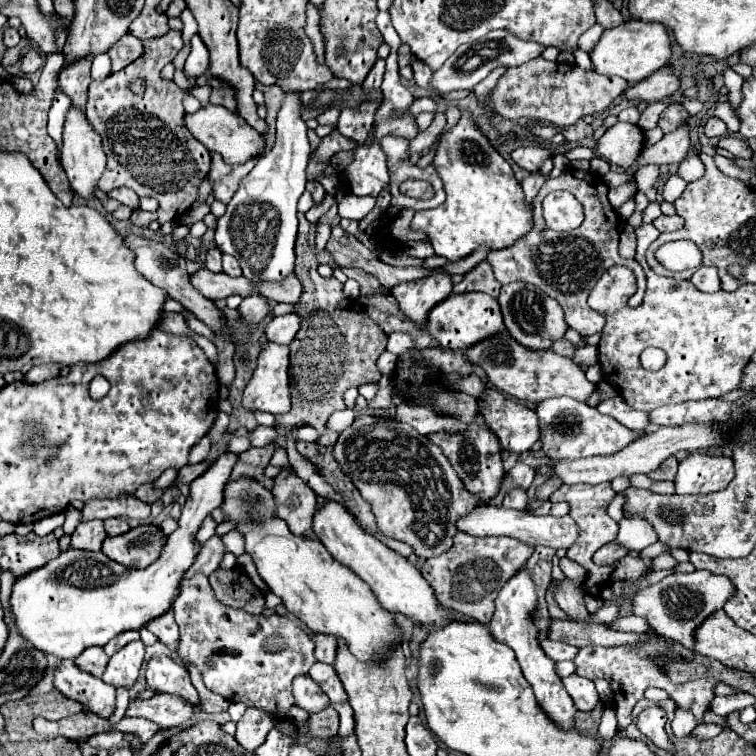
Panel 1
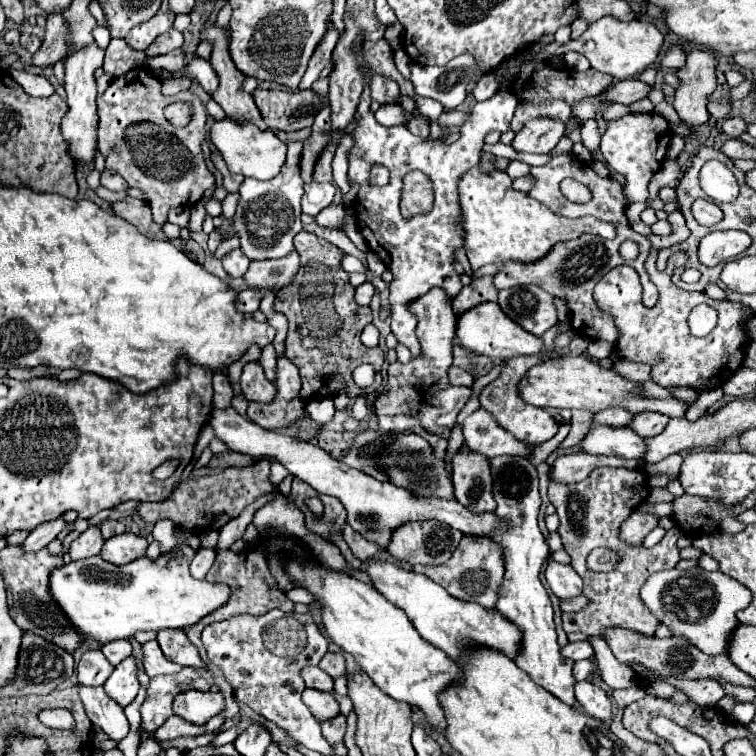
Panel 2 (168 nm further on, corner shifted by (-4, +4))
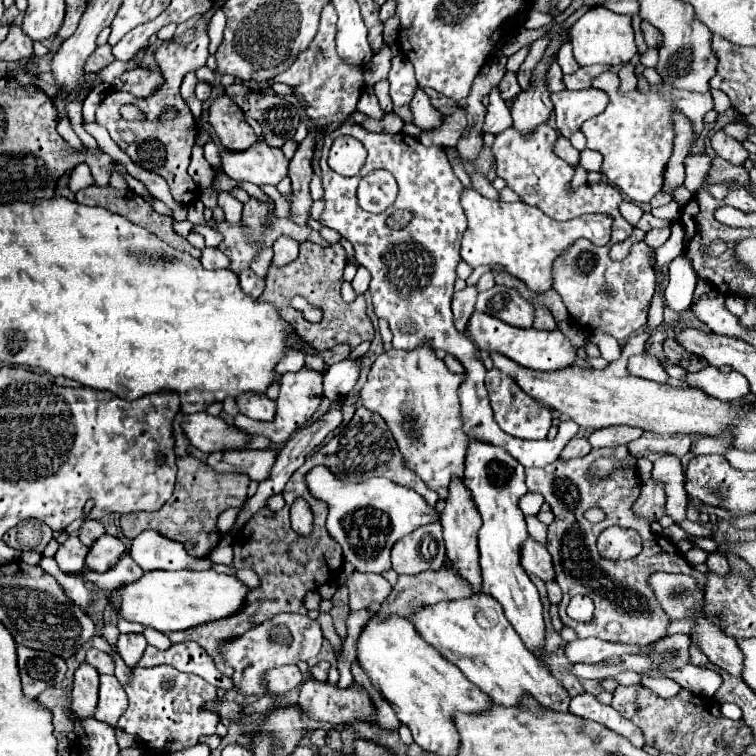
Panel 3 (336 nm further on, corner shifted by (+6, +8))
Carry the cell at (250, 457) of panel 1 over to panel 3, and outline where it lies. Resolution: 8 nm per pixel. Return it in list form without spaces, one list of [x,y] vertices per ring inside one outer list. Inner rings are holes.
[[[184,430],[176,434],[176,464],[178,464],[178,476],[176,476],[176,488],[172,498],[164,504],[164,508],[156,512],[130,512],[120,518],[120,528],[124,536],[136,538],[144,530],[158,530],[166,538],[178,540],[184,544],[190,556],[204,558],[210,554],[210,550],[220,540],[216,518],[226,508],[240,508],[248,498],[248,476],[244,474],[218,474],[208,464],[202,464],[200,460],[192,458],[190,454],[184,456],[188,438],[184,436]],[[194,480],[194,490],[192,490]]]

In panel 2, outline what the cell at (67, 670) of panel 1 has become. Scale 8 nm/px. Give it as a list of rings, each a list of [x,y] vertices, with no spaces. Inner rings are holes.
[[[78,684],[78,690],[92,726],[100,728],[114,742],[120,742],[122,738],[126,738],[130,730],[126,714],[122,708],[118,708],[118,704],[114,704],[106,696],[104,688],[82,688],[82,684]]]

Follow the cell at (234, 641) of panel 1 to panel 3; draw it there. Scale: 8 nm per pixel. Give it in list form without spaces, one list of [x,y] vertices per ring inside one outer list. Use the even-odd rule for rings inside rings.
[[[280,614],[274,620],[266,620],[264,624],[252,626],[250,632],[244,632],[240,636],[220,640],[218,652],[222,660],[234,668],[234,690],[244,696],[268,696],[276,706],[286,704],[286,696],[276,696],[270,692],[270,688],[264,684],[264,676],[268,670],[282,666],[282,664],[298,664],[302,660],[314,658],[320,652],[322,646],[322,630],[316,620],[300,614]]]

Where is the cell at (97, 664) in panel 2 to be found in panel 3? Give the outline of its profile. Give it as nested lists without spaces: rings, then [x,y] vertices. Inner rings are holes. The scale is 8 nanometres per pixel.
[[[82,662],[74,672],[72,684],[72,712],[76,718],[86,718],[94,714],[98,700],[98,672]]]

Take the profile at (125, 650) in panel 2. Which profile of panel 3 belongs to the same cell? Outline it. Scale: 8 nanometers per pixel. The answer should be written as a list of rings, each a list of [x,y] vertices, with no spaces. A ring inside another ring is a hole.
[[[90,648],[86,654],[88,664],[92,664],[100,674],[114,674],[114,660],[110,654],[100,652],[96,648]]]

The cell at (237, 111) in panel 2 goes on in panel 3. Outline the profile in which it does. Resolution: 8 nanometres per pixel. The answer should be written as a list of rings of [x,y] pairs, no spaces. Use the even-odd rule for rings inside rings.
[[[220,94],[212,100],[208,122],[212,124],[212,130],[220,144],[228,150],[246,150],[258,140],[258,136],[246,122],[244,112],[226,94]]]

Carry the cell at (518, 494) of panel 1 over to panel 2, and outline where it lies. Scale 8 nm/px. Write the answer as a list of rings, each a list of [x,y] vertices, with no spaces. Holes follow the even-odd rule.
[[[496,456],[490,460],[492,472],[492,494],[496,500],[496,514],[500,520],[508,524],[506,530],[496,530],[492,540],[504,552],[504,580],[498,588],[496,610],[504,614],[508,620],[522,628],[522,650],[516,660],[516,666],[522,668],[538,686],[554,694],[564,704],[574,704],[574,684],[576,678],[572,674],[574,662],[560,654],[560,646],[556,640],[554,628],[554,612],[552,602],[546,588],[540,582],[540,568],[546,558],[550,558],[550,548],[546,544],[544,534],[538,528],[538,474],[536,468],[520,456]]]

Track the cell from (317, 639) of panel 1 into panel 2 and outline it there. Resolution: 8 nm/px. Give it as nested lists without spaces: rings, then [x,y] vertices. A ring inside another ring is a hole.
[[[328,652],[322,660],[320,660],[320,664],[318,664],[330,678],[338,678],[338,676],[342,676],[344,672],[346,672],[346,668],[344,668],[344,656],[342,654],[332,654],[332,652]]]

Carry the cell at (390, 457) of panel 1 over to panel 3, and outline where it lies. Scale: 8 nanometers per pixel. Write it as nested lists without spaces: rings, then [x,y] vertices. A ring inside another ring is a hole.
[[[440,522],[422,526],[400,538],[392,548],[392,568],[398,574],[418,574],[438,570],[446,560]]]

